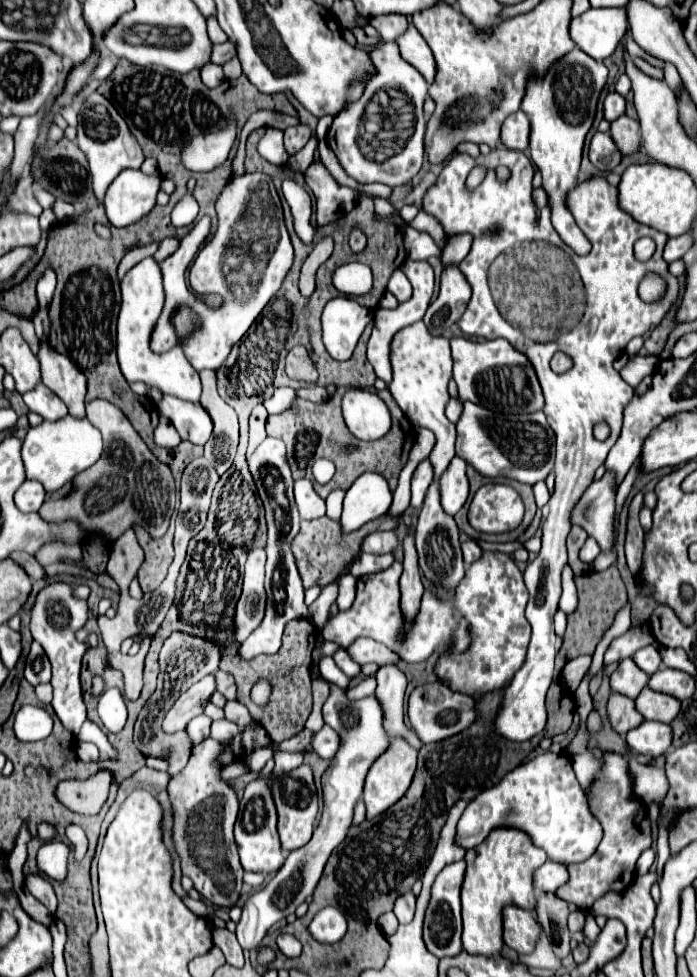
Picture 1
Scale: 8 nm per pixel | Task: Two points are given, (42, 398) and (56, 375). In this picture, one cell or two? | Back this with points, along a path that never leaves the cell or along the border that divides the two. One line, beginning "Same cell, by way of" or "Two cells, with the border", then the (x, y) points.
Two cells, with the border (42, 383), (49, 390), (59, 395), (59, 398), (67, 405), (68, 413)

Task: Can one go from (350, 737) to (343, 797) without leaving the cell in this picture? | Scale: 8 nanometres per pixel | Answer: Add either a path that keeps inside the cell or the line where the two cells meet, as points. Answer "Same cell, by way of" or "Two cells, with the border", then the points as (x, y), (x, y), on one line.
Same cell, by way of (342, 790)

